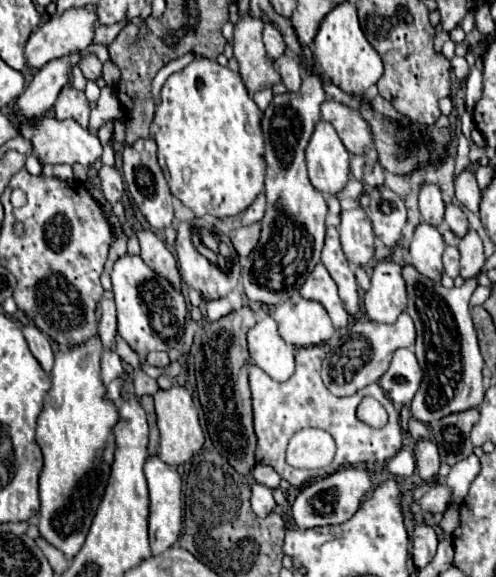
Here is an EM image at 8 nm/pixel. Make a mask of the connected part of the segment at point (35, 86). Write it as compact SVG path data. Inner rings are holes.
M90 43L86 49L68 53L64 57L58 57L50 63L46 63L30 81L28 89L20 95L20 99L16 101L16 111L28 119L40 119L46 115L46 111L54 105L60 89L64 85L68 85L70 75L72 75L72 67L76 67L80 63L82 57L94 53L102 63L106 63L110 59L108 55L108 47L102 43Z

